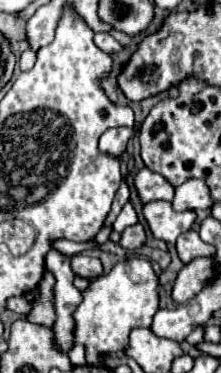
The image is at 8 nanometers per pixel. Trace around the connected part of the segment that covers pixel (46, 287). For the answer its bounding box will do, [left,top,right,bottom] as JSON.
[31,273,55,329]

